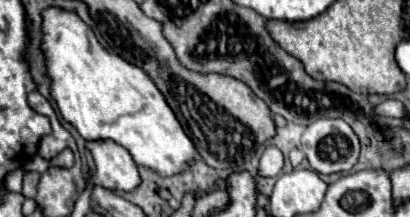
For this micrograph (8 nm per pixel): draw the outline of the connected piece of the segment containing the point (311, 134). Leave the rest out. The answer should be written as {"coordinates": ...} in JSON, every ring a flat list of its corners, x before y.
{"coordinates":[[321,118,309,124,301,144,311,168,319,174,347,172,359,156,355,132,339,118]]}

